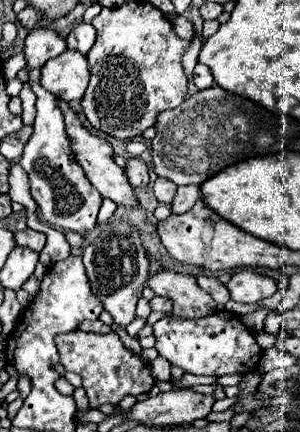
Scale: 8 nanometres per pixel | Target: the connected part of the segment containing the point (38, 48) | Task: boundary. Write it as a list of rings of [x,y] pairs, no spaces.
[[[35,28],[25,38],[25,58],[27,58],[27,70],[41,68],[49,58],[55,58],[55,54],[61,54],[67,50],[65,38],[59,36],[59,32],[51,28]]]

